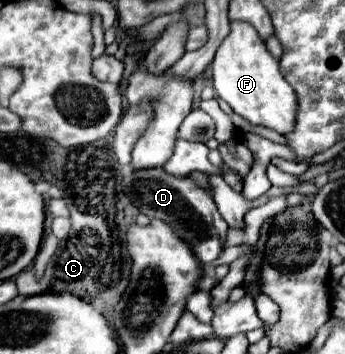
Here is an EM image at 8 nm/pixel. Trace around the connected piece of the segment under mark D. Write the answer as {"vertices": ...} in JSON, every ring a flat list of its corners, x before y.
{"vertices":[[163,168,133,170,121,178,121,190,139,208,141,214,173,226,175,234,189,244,201,264,209,264,219,256,225,244,227,222,221,218,209,192,197,186,189,176,173,176]]}

